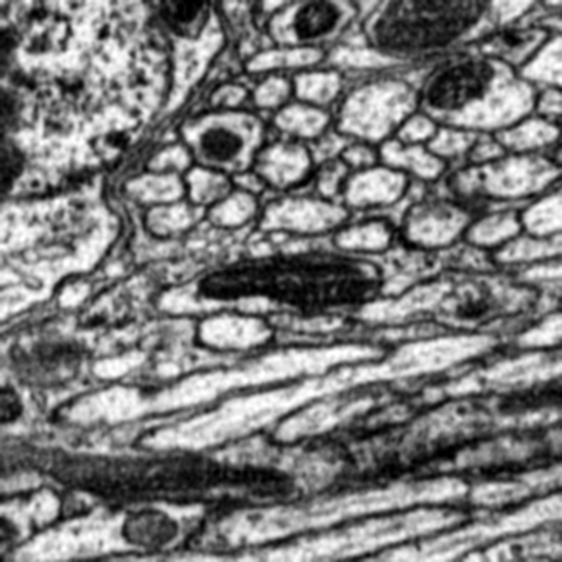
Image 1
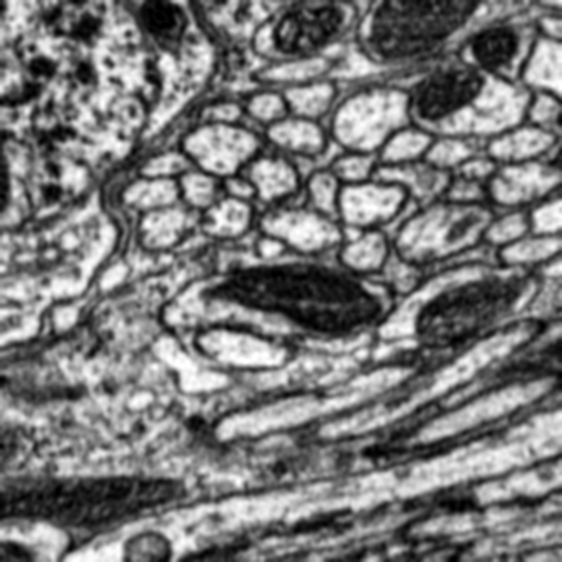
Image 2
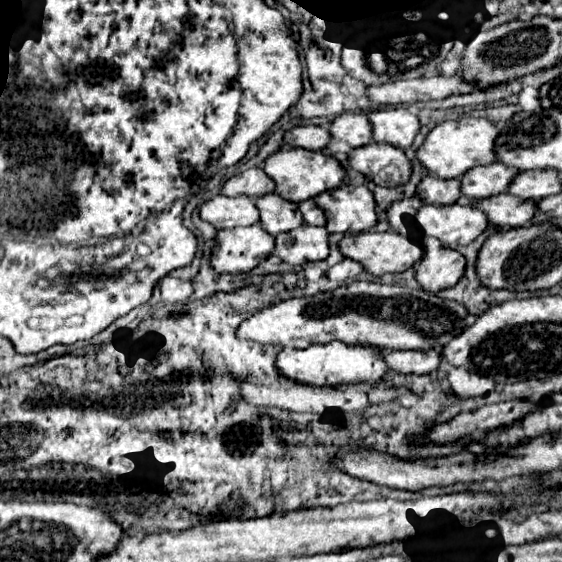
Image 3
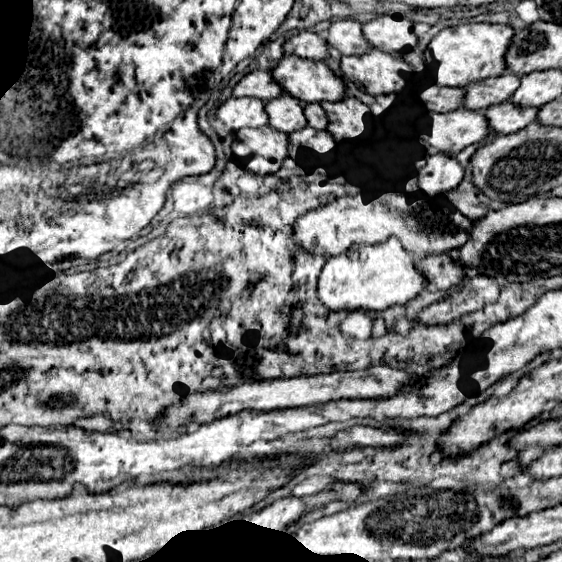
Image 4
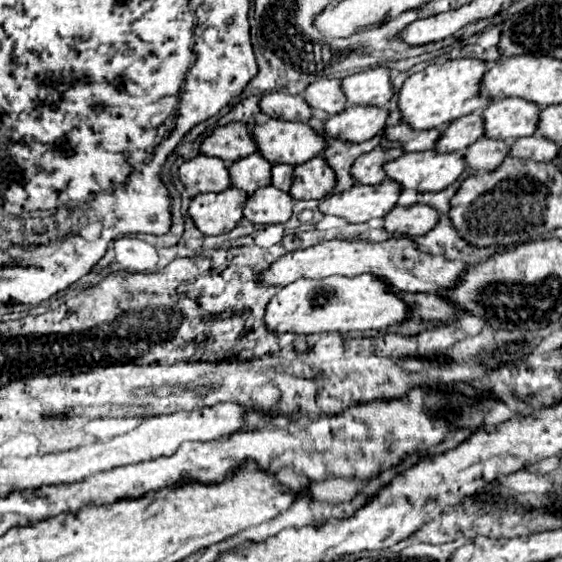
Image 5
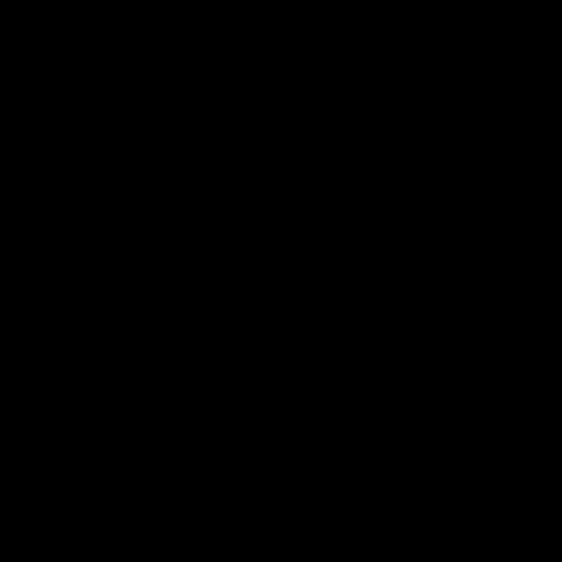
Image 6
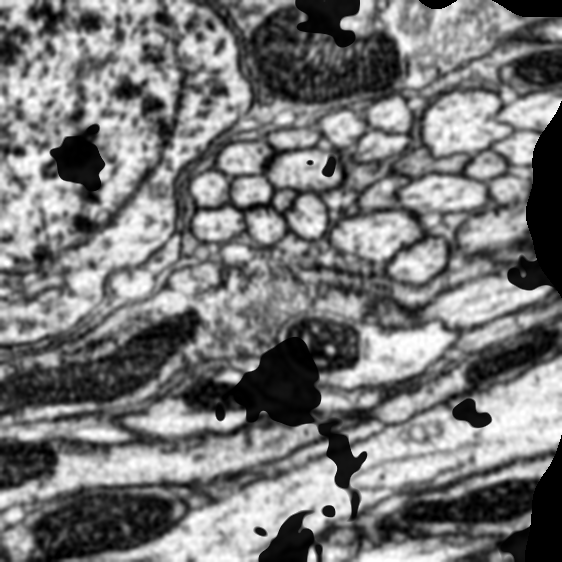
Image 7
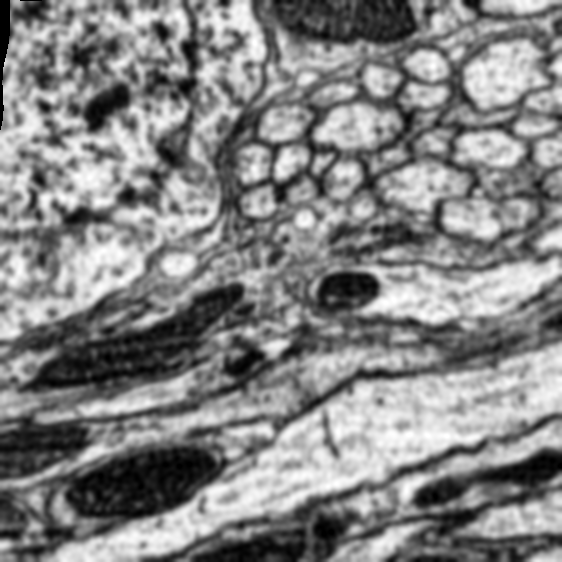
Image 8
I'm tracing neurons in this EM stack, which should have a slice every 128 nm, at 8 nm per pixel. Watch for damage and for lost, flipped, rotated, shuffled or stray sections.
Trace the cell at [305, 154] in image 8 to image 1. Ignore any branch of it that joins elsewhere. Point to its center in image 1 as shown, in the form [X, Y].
[206, 186]

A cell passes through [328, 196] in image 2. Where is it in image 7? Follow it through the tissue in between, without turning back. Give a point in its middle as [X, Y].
[381, 196]

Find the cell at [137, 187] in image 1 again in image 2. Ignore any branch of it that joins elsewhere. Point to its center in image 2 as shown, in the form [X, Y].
[147, 194]

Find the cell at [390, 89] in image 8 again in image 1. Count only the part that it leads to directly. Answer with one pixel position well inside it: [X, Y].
[275, 91]

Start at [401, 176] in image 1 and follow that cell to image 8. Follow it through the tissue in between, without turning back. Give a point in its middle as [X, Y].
[493, 148]

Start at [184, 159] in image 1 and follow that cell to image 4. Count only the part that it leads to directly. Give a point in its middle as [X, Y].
[260, 85]

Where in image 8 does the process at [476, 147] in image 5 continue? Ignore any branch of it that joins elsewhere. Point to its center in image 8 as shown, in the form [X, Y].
[550, 152]

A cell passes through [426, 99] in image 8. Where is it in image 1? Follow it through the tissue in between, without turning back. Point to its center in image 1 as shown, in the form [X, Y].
[304, 121]

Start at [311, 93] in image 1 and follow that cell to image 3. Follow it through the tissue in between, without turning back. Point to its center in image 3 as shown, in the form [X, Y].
[398, 127]

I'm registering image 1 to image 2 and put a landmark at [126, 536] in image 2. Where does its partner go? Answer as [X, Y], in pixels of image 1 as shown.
[133, 510]

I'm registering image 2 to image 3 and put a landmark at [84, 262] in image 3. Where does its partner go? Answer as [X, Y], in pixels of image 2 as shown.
[25, 261]

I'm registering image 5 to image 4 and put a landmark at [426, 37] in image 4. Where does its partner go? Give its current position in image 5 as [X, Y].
[387, 89]

